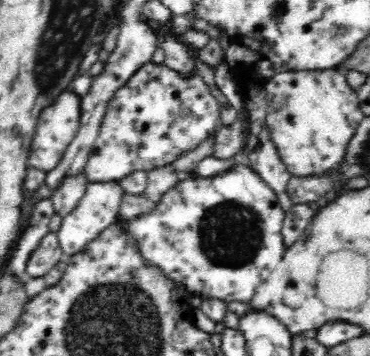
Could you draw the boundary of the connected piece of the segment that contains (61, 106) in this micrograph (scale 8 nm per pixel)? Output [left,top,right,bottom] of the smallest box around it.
[28,91,80,172]

